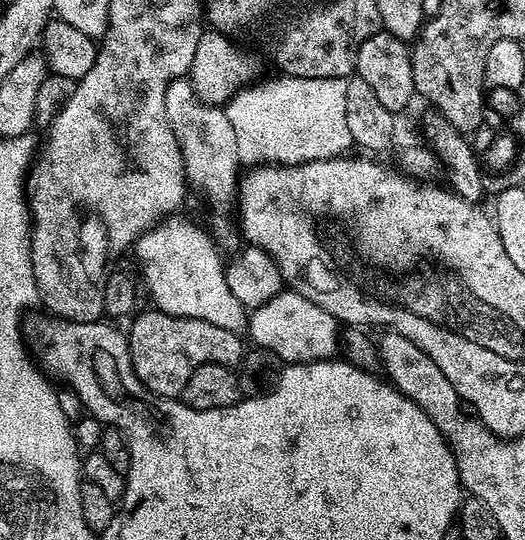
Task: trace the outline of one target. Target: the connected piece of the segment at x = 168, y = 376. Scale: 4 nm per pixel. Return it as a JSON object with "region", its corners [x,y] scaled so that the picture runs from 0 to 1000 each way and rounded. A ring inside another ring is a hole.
{"region":[[[293,569],[282,574],[282,580],[267,578],[255,589],[250,617],[246,609],[238,624],[238,648],[250,659],[251,687],[286,728],[333,739],[347,730],[352,709],[360,709],[360,694],[368,694],[375,680],[413,672],[448,683],[461,672],[463,631],[455,617],[390,598],[390,591],[331,587]]]}

